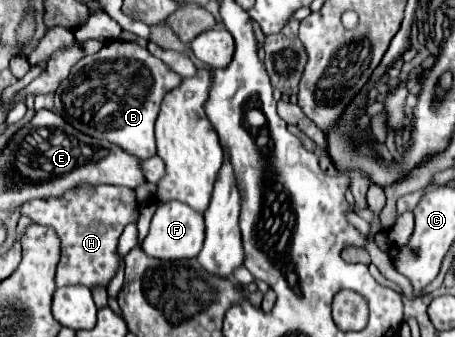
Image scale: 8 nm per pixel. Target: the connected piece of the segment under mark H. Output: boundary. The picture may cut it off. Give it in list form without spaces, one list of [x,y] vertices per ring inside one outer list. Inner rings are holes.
[[[80,184],[62,198],[30,200],[22,206],[22,214],[30,216],[40,226],[52,226],[62,244],[62,256],[56,270],[56,286],[84,284],[108,286],[118,268],[118,238],[126,224],[136,222],[138,208],[134,190],[124,186],[90,186]]]

